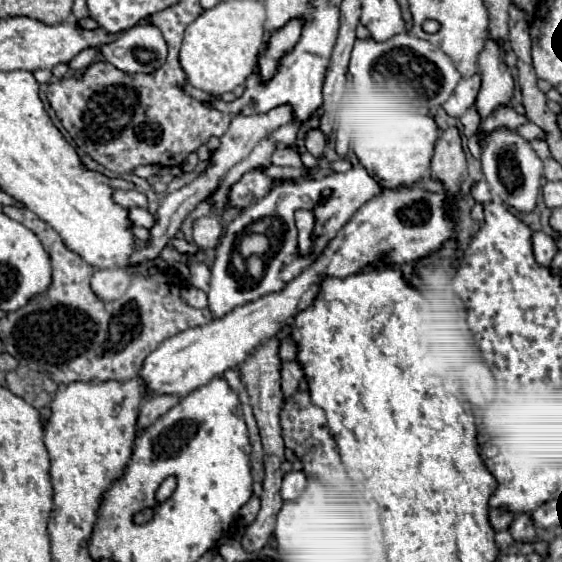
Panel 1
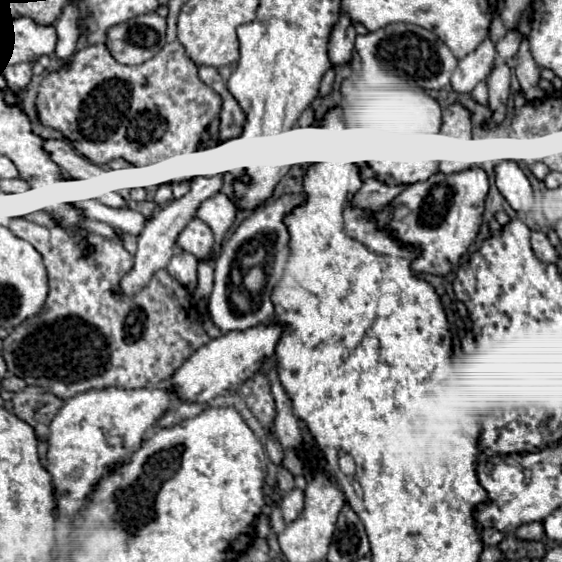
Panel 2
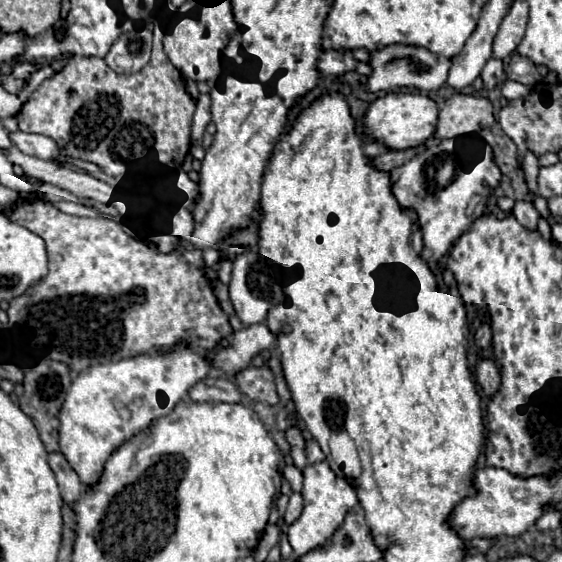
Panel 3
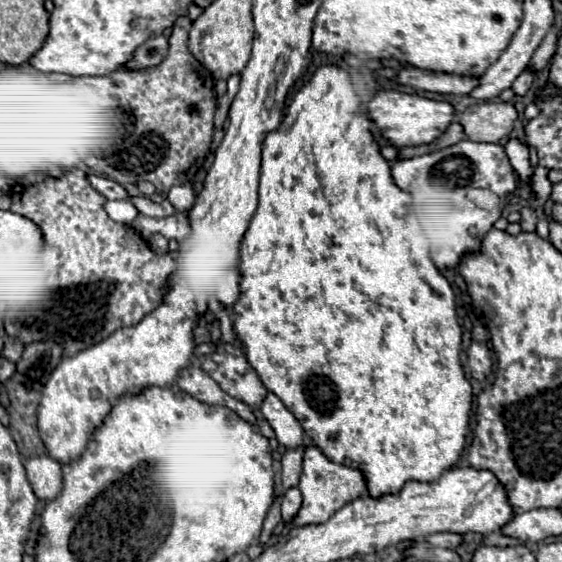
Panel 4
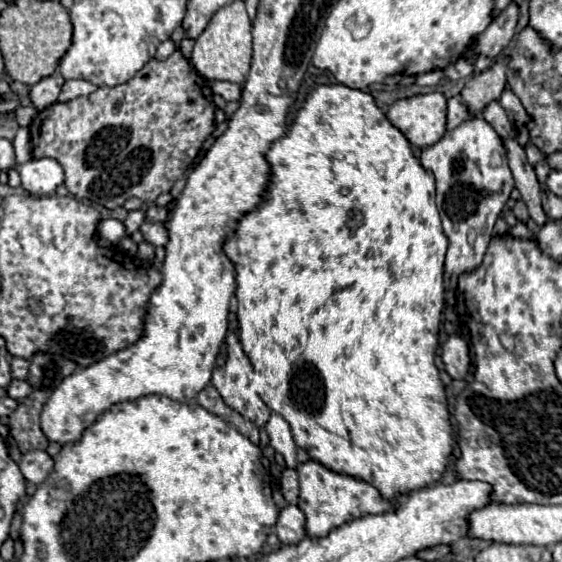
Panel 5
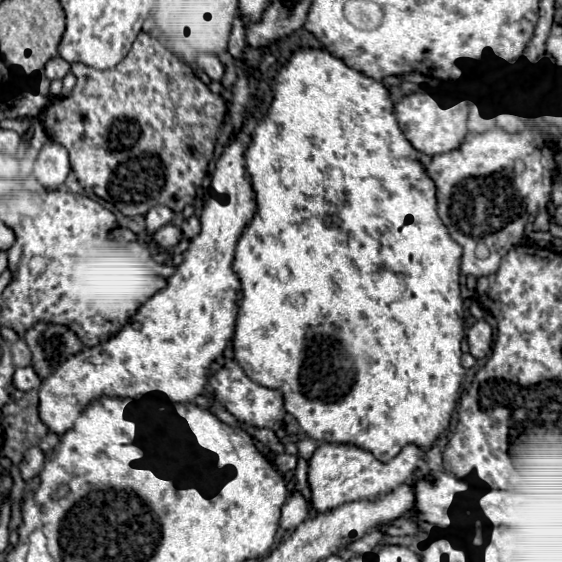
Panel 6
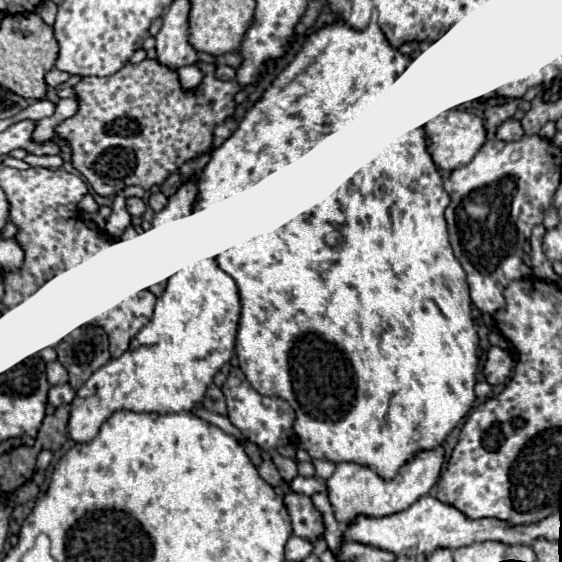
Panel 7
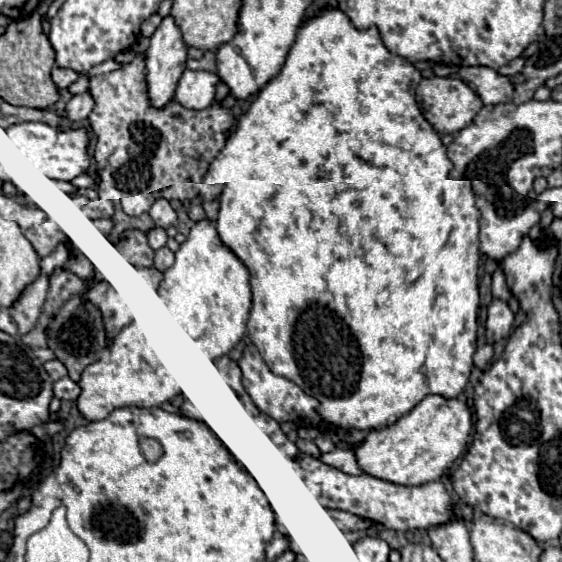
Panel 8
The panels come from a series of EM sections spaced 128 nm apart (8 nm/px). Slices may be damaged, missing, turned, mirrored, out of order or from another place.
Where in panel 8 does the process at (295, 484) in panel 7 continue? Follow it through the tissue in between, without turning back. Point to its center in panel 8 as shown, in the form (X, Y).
(342, 460)

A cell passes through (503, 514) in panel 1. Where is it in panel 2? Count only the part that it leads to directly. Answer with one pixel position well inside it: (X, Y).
(490, 538)

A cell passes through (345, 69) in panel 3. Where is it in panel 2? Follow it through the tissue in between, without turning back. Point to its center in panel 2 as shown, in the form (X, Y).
(343, 41)

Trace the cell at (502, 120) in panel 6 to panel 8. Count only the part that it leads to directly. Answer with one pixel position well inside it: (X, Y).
(496, 90)

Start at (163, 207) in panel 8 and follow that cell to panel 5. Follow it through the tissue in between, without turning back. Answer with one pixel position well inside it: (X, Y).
(155, 233)

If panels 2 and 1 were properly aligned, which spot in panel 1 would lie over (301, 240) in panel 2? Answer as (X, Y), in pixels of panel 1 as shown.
(299, 230)

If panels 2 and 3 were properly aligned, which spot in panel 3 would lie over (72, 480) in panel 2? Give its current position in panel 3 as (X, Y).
(88, 479)

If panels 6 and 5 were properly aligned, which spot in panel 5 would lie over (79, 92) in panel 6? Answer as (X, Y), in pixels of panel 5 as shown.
(80, 106)

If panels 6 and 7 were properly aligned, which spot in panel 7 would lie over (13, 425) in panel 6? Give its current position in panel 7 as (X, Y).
(30, 439)

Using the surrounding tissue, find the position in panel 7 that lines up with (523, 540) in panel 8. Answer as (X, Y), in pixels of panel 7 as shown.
(501, 547)

